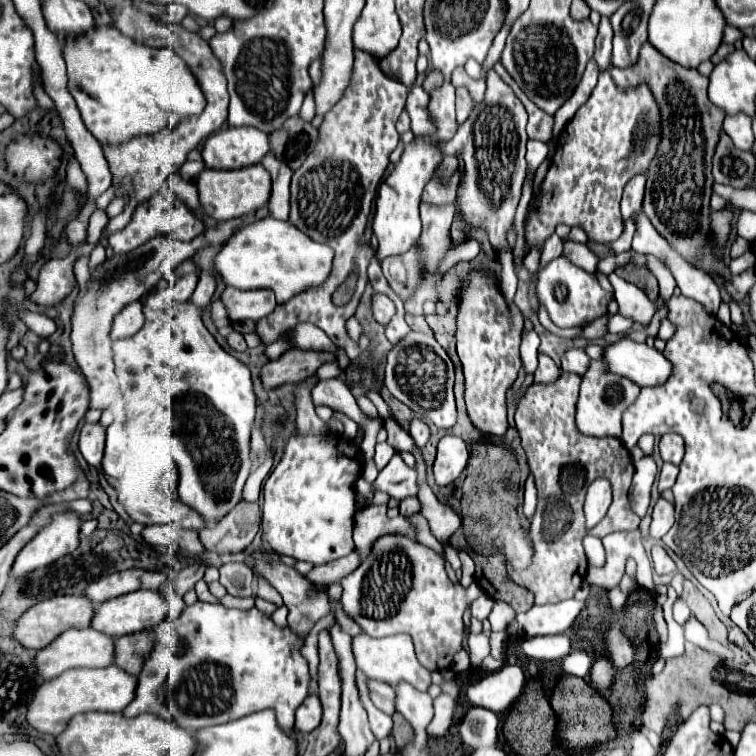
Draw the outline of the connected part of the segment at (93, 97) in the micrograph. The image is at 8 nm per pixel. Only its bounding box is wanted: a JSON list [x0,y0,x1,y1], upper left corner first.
[56,24,206,144]

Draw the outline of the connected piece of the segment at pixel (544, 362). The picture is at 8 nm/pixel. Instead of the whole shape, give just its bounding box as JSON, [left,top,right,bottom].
[534,354,561,384]

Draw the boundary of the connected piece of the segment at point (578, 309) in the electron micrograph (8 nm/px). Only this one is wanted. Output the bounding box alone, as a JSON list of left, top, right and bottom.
[536,256,610,328]

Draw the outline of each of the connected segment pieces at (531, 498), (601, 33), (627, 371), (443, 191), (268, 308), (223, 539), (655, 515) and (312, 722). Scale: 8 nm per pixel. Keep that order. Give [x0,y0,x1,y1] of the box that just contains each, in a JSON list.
[[524,474,536,518],[594,18,612,70],[602,336,672,386],[422,170,461,204],[220,288,276,322],[200,502,260,554],[650,498,674,538],[296,694,322,734]]

